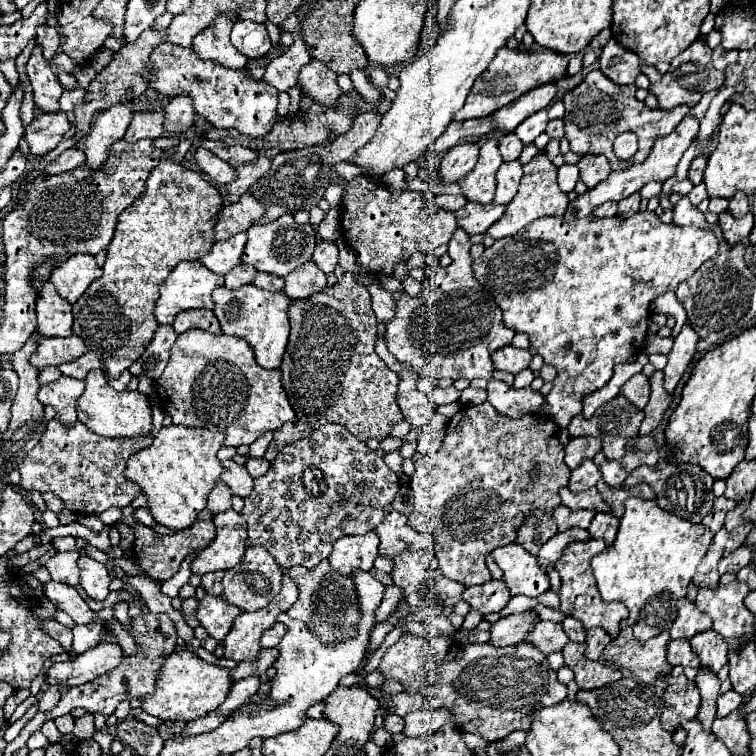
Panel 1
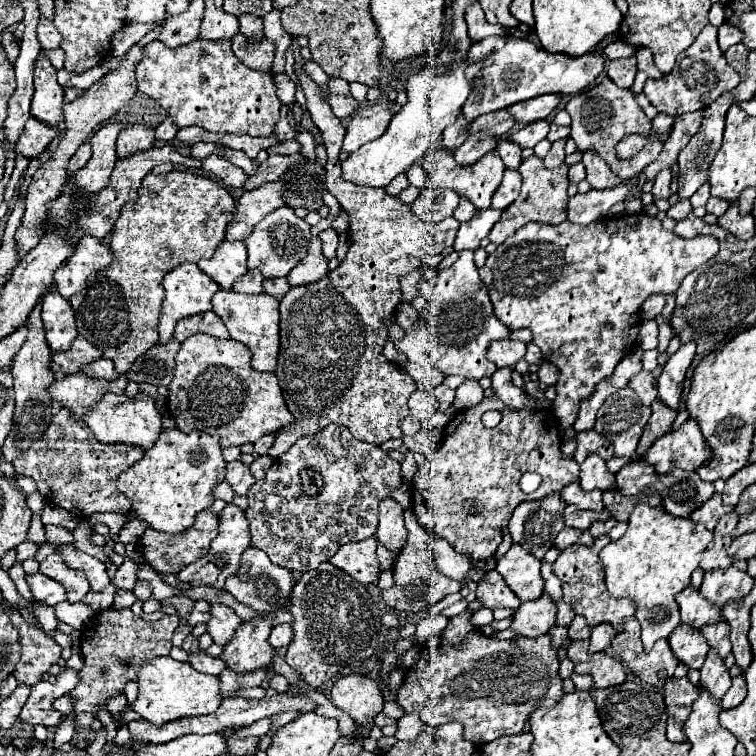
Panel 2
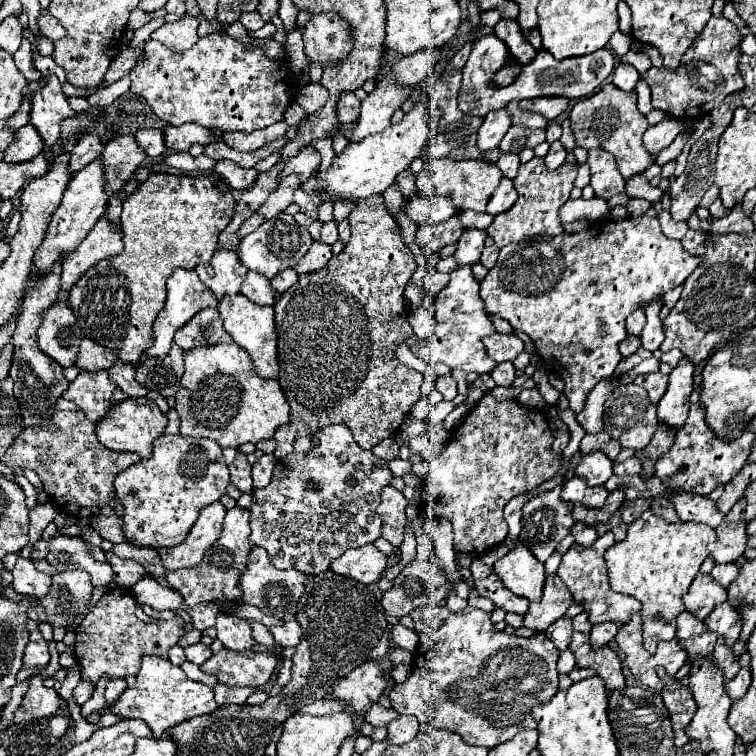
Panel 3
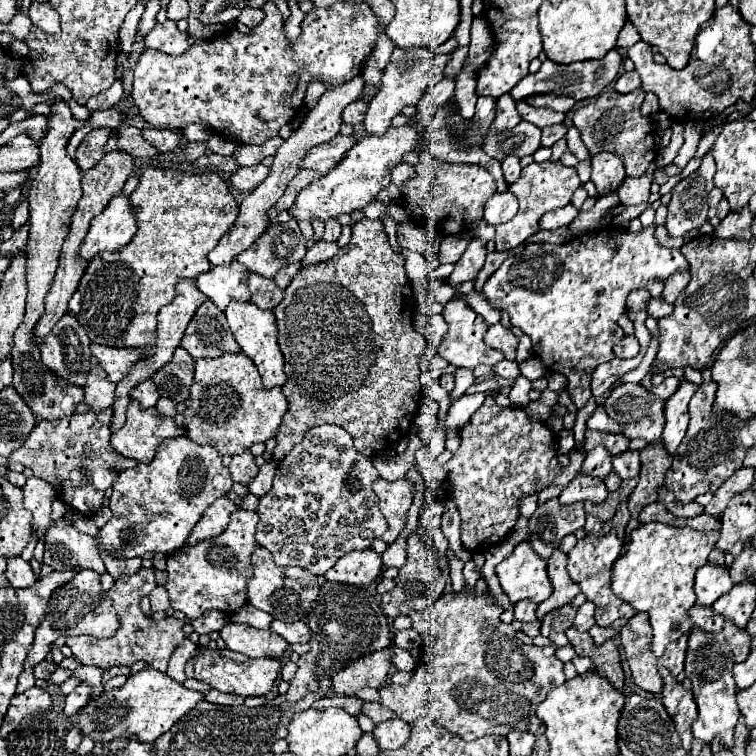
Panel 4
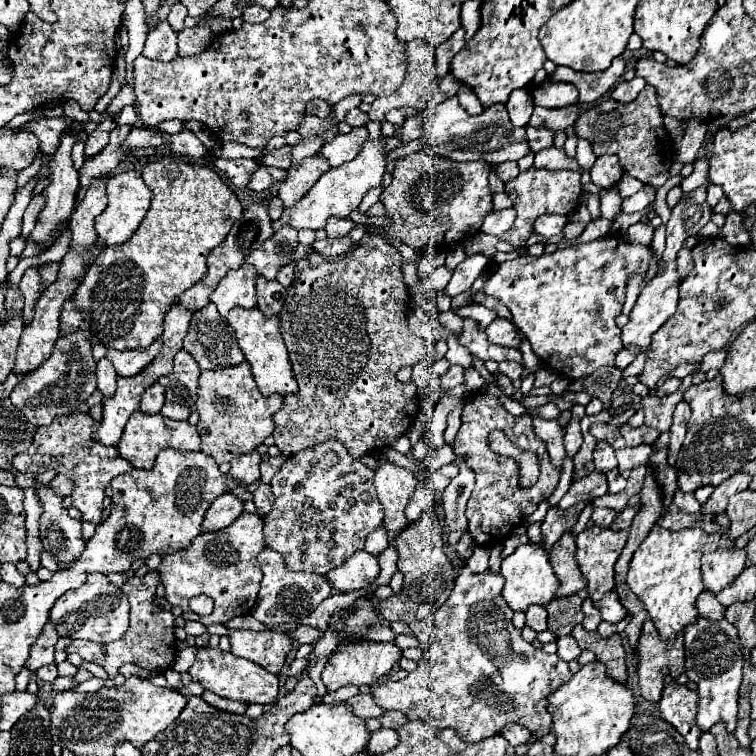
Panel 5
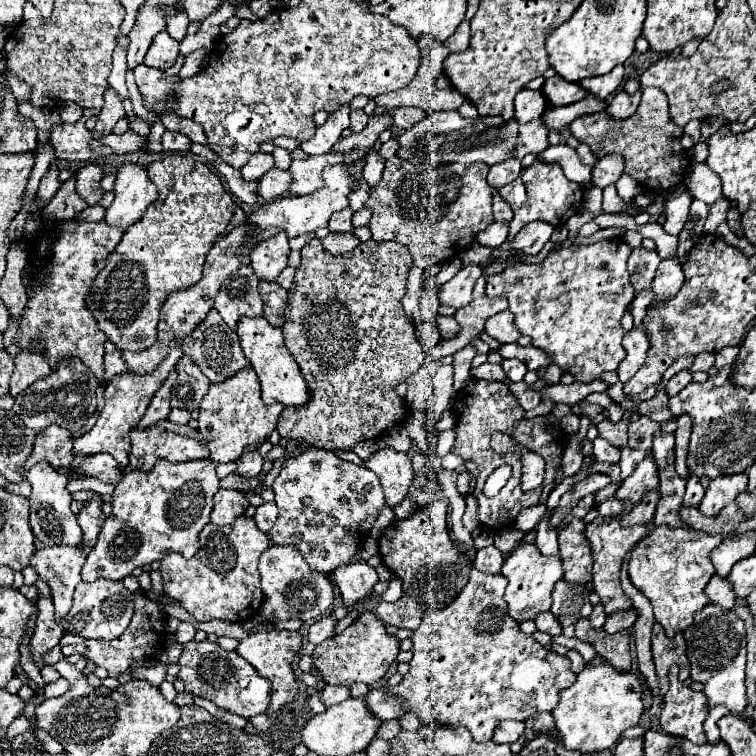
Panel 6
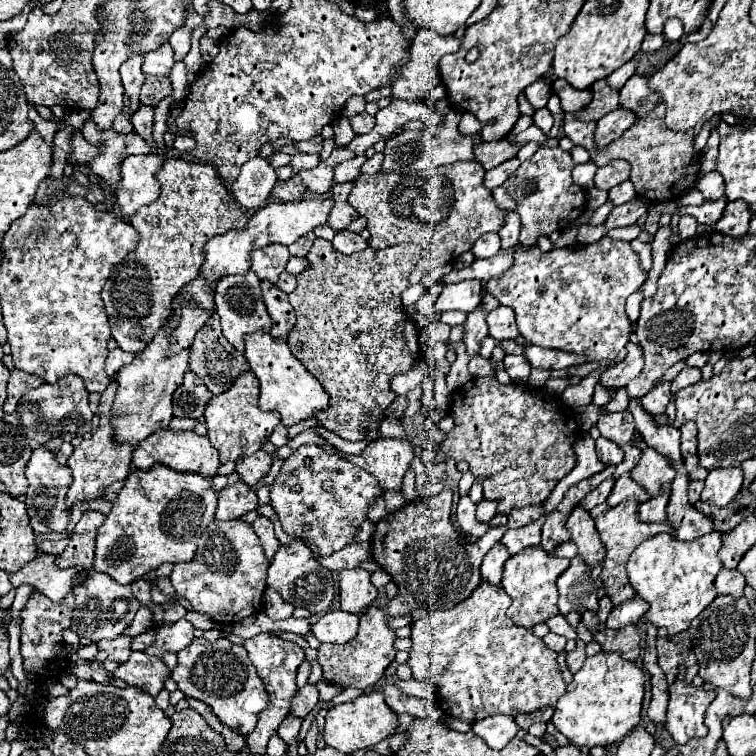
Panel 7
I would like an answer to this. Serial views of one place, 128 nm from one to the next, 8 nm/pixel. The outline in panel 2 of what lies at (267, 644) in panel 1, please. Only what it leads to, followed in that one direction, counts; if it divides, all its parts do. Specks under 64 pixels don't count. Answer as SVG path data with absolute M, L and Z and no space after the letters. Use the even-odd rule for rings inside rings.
M278 624L272 628L268 642L272 648L282 648L282 646L288 646L292 642L292 636L294 636L294 630L290 624Z

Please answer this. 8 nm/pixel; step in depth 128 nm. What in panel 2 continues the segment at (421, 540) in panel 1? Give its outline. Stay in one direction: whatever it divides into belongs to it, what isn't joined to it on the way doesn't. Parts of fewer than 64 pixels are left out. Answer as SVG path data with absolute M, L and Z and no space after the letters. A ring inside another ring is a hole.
M384 498L380 502L380 524L376 530L376 538L388 550L400 550L406 544L406 528L404 528L404 508L394 498ZM436 538L432 548L440 570L458 582L464 582L466 572L470 570L470 558L466 554L458 554L444 538Z

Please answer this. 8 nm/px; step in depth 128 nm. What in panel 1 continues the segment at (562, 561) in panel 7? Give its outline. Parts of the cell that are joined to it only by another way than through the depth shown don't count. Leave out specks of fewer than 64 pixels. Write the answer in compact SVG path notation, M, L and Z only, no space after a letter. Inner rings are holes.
M512 542L492 552L494 562L504 572L504 582L512 596L540 596L550 588L546 572L540 568L538 560L528 554L520 544Z

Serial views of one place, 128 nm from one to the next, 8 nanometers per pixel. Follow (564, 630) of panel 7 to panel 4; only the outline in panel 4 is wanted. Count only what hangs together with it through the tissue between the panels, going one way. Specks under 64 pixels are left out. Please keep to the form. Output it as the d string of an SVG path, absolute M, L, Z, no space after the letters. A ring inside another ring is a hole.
M522 600L522 602L516 604L514 608L516 608L516 612L514 612L516 620L520 620L520 622L536 622L536 620L538 620L538 618L536 618L536 608L538 608L538 604L532 602L532 600Z

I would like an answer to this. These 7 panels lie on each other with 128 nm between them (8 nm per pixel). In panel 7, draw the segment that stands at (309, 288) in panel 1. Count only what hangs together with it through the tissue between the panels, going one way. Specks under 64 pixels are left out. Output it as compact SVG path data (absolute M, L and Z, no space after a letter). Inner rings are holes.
M348 230L338 232L336 238L332 240L332 244L342 254L354 254L354 252L368 248L368 242L360 234L354 234L354 232L348 232Z

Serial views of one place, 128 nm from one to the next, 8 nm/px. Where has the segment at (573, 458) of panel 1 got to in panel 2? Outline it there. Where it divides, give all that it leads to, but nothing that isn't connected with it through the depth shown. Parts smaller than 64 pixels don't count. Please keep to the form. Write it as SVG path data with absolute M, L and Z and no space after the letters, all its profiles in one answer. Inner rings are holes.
M586 430L586 432L580 432L578 438L576 438L576 456L574 456L574 460L578 464L582 464L590 454L598 454L604 460L610 460L614 456L612 444L604 436L600 436L598 432Z

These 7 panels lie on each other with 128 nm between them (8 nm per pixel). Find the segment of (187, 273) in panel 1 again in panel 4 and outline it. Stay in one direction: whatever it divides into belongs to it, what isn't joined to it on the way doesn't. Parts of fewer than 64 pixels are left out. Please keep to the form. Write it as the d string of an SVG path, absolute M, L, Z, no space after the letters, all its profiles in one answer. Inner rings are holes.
M180 280L180 282L178 282L174 302L168 304L168 306L164 306L164 308L160 310L160 314L158 314L156 352L154 352L152 356L148 356L146 360L136 362L136 364L132 366L132 372L130 372L124 380L120 380L120 382L116 384L116 398L114 398L114 404L112 404L112 422L110 422L110 430L112 430L112 432L118 432L118 430L124 426L126 408L128 408L128 404L130 404L130 390L132 390L136 384L152 378L152 374L158 372L160 366L164 366L164 364L168 364L168 362L172 360L172 354L174 354L174 350L180 346L180 340L182 340L182 336L184 336L184 330L186 330L188 322L192 320L194 312L198 310L198 306L200 306L204 300L206 300L206 296L196 288L194 280Z

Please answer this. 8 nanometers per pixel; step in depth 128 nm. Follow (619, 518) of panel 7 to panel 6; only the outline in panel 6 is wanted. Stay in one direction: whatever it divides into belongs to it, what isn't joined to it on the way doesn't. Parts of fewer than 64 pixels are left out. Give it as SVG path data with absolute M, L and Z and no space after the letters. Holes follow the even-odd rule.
M598 516L598 520L594 520L586 526L586 538L588 538L592 552L594 552L594 570L592 570L594 572L594 588L596 588L596 594L600 596L600 600L604 604L606 614L612 614L618 610L628 610L632 606L632 600L628 600L628 596L622 592L622 586L620 586L620 568L622 568L626 554L642 538L646 538L650 534L650 530L652 530L652 524L640 524L640 526L624 528L618 518L608 518L608 522L606 522L600 516Z

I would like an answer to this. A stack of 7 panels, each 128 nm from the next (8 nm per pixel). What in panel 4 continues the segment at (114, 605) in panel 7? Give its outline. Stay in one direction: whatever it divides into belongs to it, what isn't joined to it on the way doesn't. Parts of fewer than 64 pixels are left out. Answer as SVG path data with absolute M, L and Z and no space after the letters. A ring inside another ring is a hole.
M80 570L74 576L74 580L60 586L52 594L46 618L42 620L42 624L36 630L34 648L26 656L24 670L22 670L20 680L18 680L18 692L26 692L28 688L34 686L32 668L46 658L46 654L50 652L48 646L56 638L60 638L60 636L80 636L80 634L88 634L88 636L96 636L96 638L108 638L108 636L114 636L118 628L120 628L120 620L116 616L116 610L112 608L112 600L108 600L106 590L102 590L102 586L100 586L100 574L92 572L92 570Z

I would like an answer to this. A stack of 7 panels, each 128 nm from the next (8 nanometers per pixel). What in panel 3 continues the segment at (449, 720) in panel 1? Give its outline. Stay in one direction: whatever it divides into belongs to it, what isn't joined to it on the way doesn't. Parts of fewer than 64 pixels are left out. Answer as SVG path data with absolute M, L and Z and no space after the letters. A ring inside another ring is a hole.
M398 716L386 726L388 744L404 744L410 742L418 734L418 720L414 716Z

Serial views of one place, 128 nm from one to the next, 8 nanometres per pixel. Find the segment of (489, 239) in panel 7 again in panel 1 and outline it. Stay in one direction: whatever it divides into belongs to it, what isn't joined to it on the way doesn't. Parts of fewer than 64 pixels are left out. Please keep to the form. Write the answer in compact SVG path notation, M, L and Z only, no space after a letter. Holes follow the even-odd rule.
M518 160L516 162L504 162L498 170L498 176L496 176L498 188L496 188L494 202L506 206L516 196L520 178L522 178L522 164Z

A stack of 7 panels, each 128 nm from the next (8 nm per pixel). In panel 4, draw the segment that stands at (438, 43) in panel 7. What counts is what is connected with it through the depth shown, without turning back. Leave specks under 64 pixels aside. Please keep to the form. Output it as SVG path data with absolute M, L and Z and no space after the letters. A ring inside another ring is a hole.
M394 48L390 64L382 72L382 88L368 104L368 112L364 118L364 128L368 134L382 136L390 128L390 120L404 108L416 106L420 98L442 80L444 66L448 64L450 54L434 54L430 48Z

